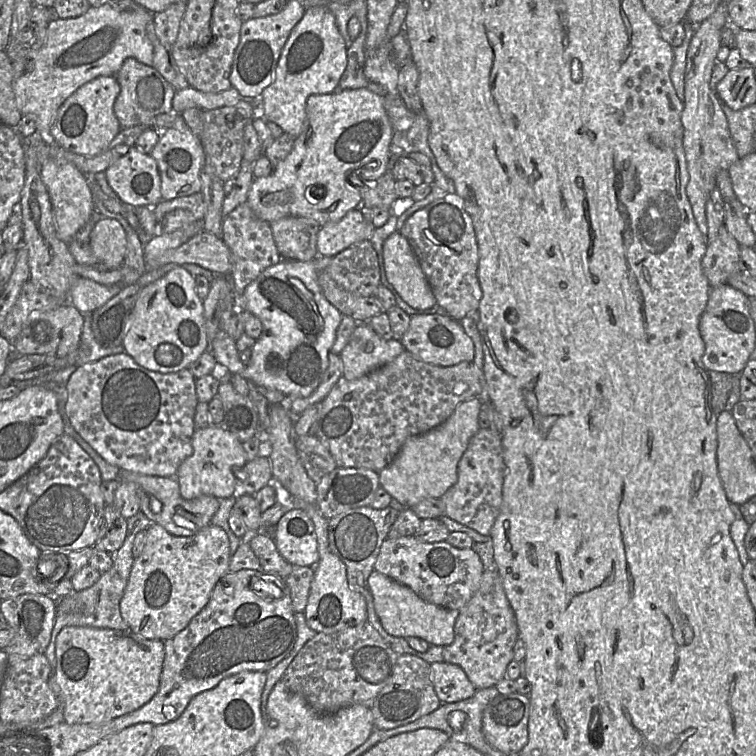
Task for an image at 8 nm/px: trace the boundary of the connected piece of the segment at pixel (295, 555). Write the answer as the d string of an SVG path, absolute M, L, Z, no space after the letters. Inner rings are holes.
M300 508L287 511L272 530L281 556L290 564L314 568L319 560L313 521Z

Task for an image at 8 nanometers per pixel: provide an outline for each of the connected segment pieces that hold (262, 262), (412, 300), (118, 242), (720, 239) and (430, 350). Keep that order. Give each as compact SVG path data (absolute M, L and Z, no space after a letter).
M247 202L237 206L223 218L222 240L230 250L232 264L230 281L237 295L242 295L246 287L266 268L274 266L282 260L270 223L258 218Z
M400 231L384 241L383 257L388 281L406 303L415 309L438 305L408 239Z
M99 219L91 231L89 243L98 260L97 267L110 270L122 266L127 252L127 234L116 219Z
M723 225L715 240L709 240L702 270L711 288L724 285L739 271L740 244Z
M418 314L411 315L410 324L400 340L405 350L420 360L440 366L453 366L474 359L474 343L463 329L461 323L449 315Z

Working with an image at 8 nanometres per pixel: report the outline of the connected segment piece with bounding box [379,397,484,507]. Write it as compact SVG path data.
M472 397L461 402L440 425L408 437L393 461L379 472L380 487L406 507L424 499L441 498L457 482L458 463L469 441L479 430L478 416L483 407L481 397Z

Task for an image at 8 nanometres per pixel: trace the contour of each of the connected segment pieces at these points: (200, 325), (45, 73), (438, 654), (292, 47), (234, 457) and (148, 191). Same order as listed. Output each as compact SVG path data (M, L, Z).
M183 266L173 268L160 279L142 287L122 347L138 365L160 373L188 369L191 363L209 351L203 301L196 293L194 277Z
M110 5L91 6L86 13L75 18L54 17L48 23L46 40L40 49L27 47L18 50L16 58L11 60L16 104L23 115L35 116L36 132L46 144L57 144L51 134L57 111L79 87L99 76L115 76L129 57L153 66L154 47L147 36L146 26L154 18L154 14L156 13L150 12L143 6L135 10L117 10Z
M363 506L347 510L328 520L328 547L346 566L347 581L350 588L361 595L366 600L367 621L378 631L384 641L398 655L417 656L429 664L442 662L443 648L445 646L431 645L427 651L419 652L409 646L407 640L401 637L389 635L382 627L379 618L375 612L373 597L368 587L368 577L374 570L380 548L395 522L399 511L390 506L384 509L374 509L371 506Z
M327 6L307 7L281 52L273 81L261 94L263 119L277 124L295 140L302 131L308 98L334 93L346 67L347 46L334 14Z
M218 425L195 430L192 437L192 454L177 469L175 478L179 483L181 497L191 500L202 495L214 496L217 499L237 495L237 478L235 470L243 469L247 454L242 443L230 432Z
M136 146L128 148L105 173L109 185L125 204L154 207L162 200L157 163Z

